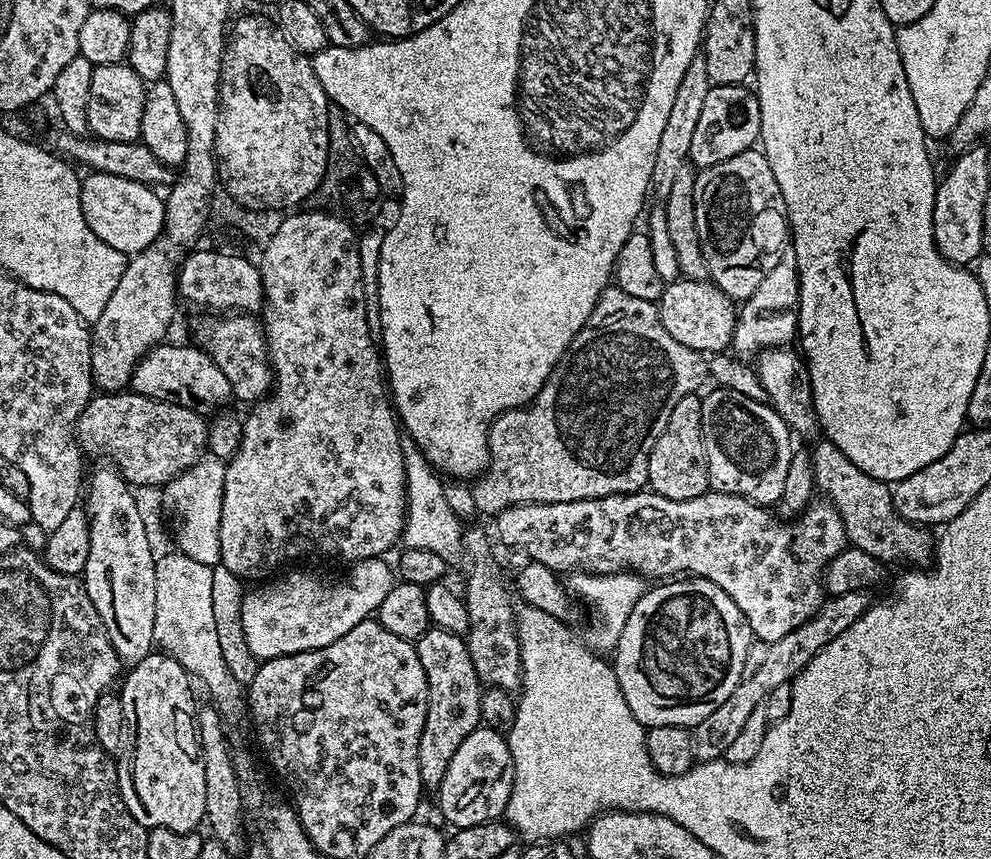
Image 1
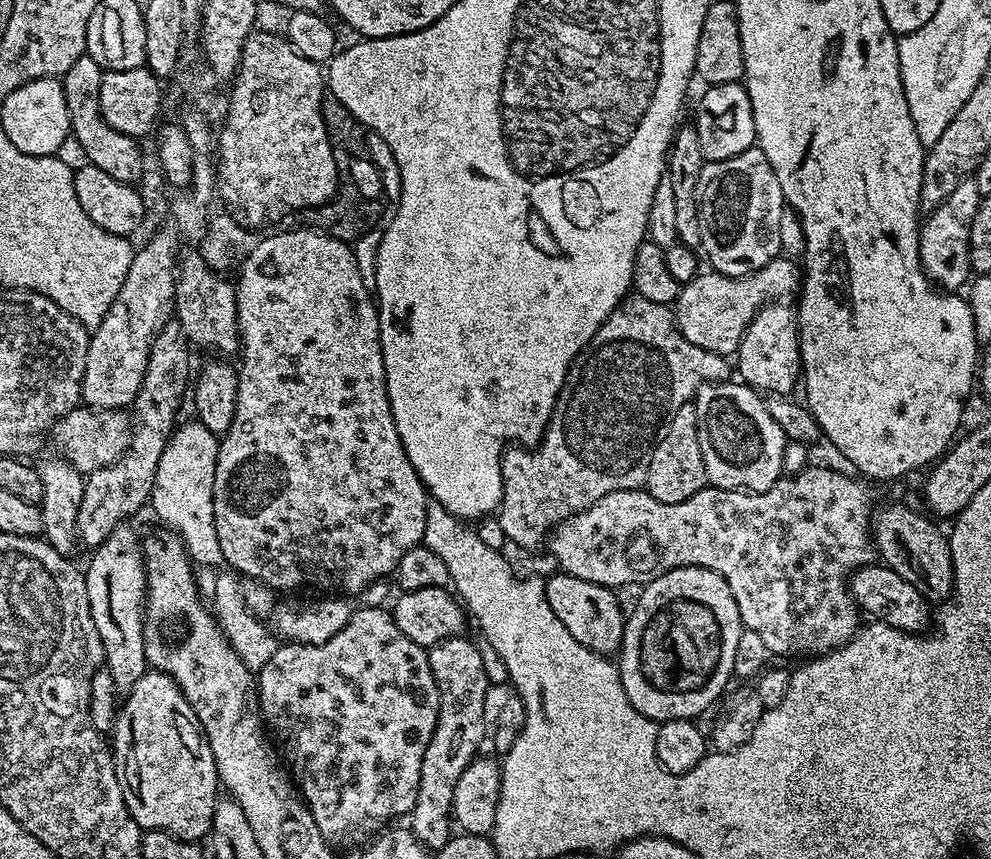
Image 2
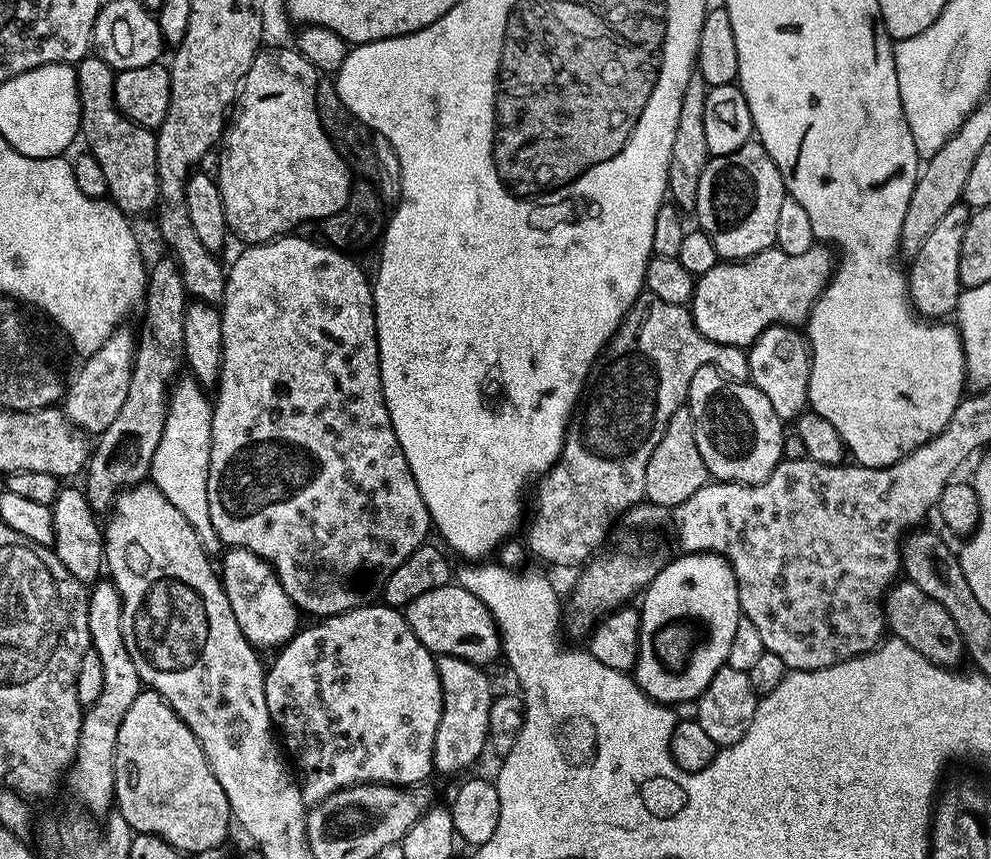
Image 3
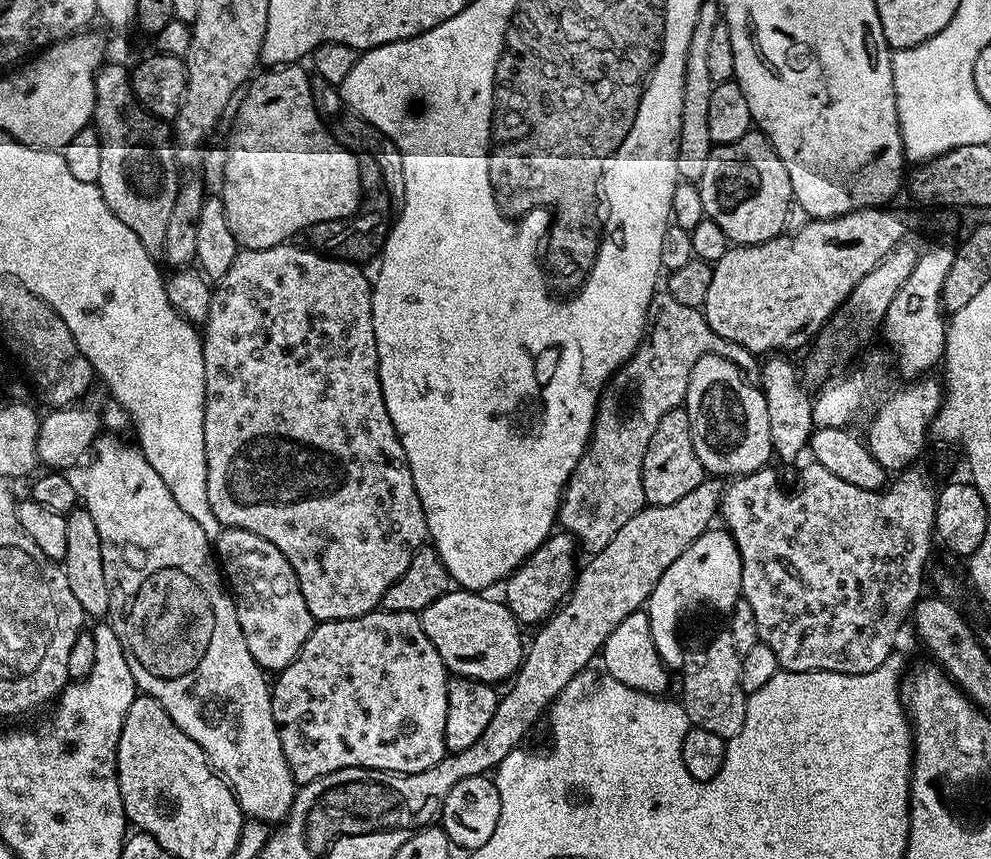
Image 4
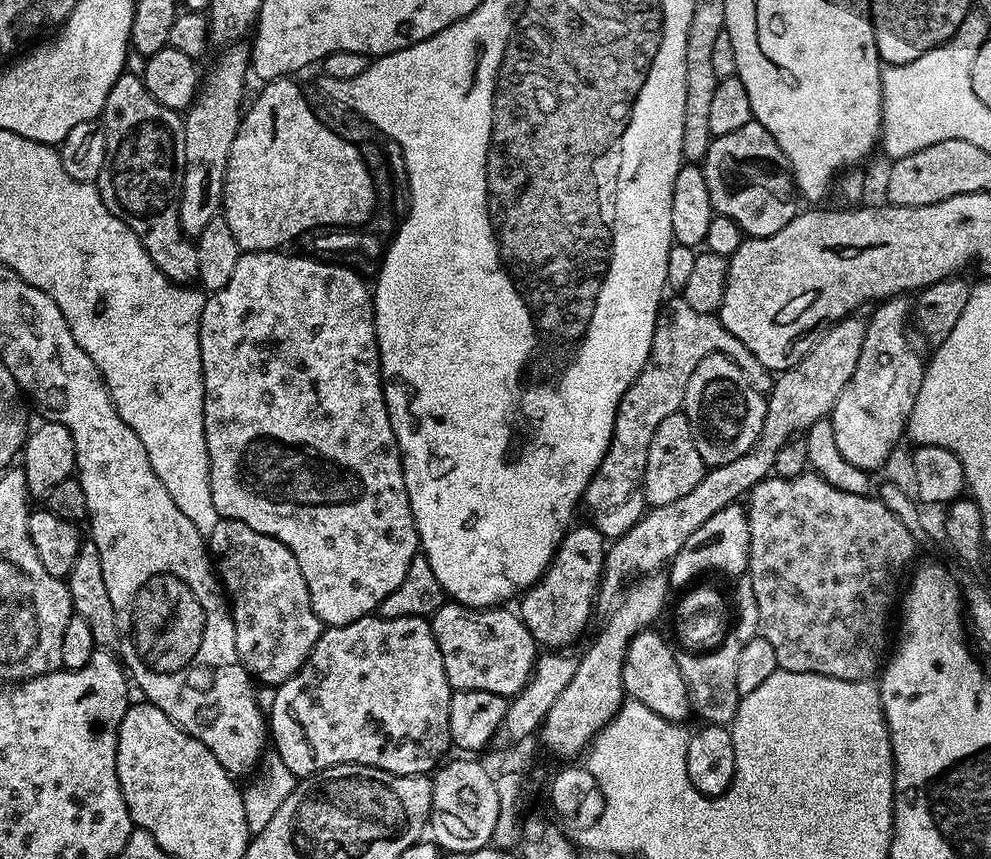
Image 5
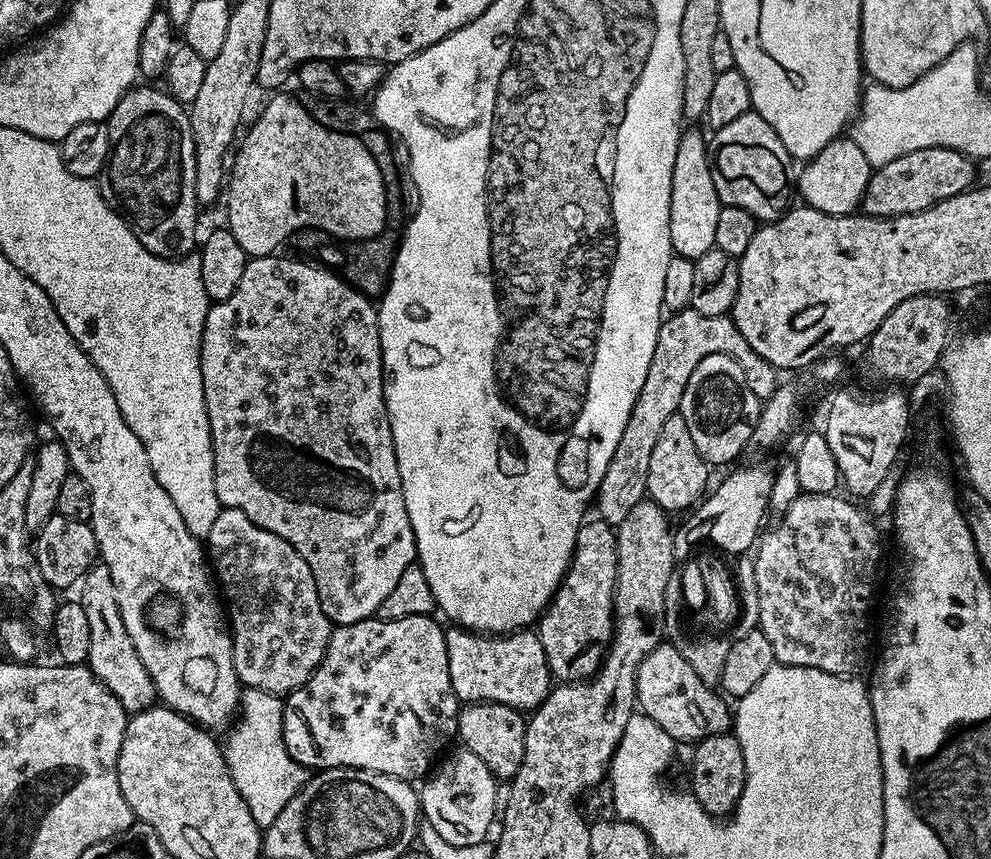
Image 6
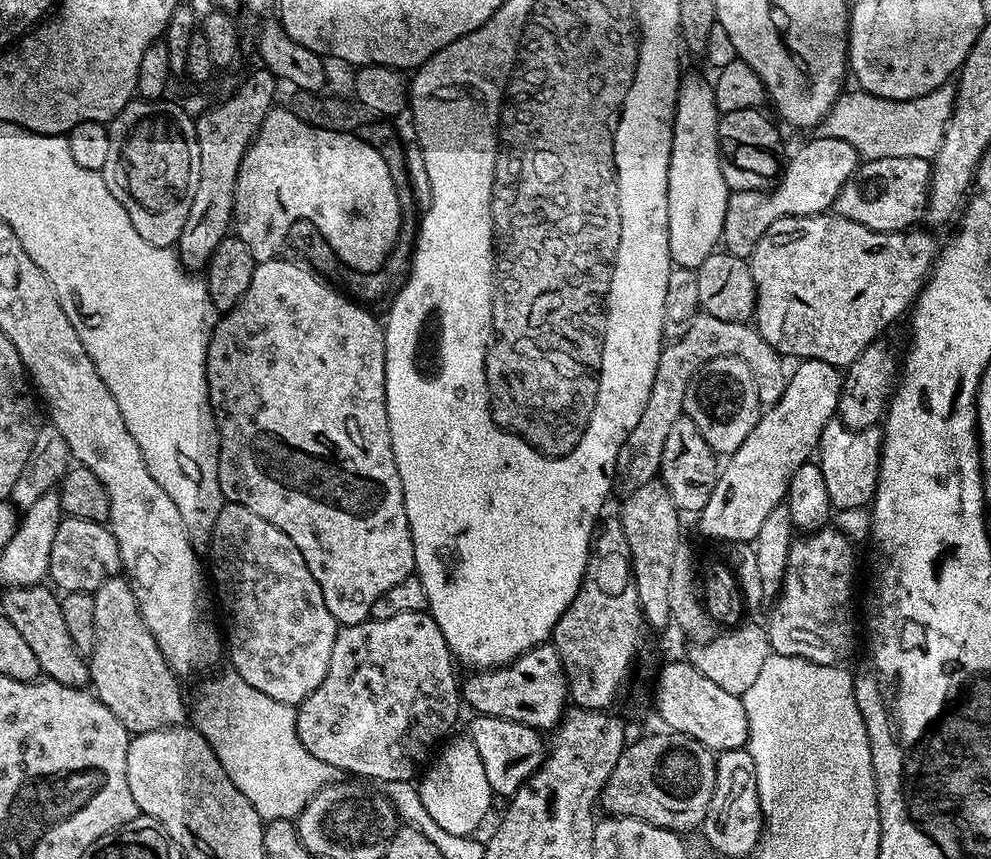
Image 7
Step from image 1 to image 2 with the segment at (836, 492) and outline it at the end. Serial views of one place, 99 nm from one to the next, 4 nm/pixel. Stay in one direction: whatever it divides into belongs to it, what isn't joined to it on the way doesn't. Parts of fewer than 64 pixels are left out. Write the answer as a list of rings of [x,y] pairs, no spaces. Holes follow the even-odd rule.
[[[888,504],[875,513],[872,521],[872,538],[876,541],[879,559],[894,574],[902,574],[910,586],[917,588],[930,602],[944,600],[953,595],[954,566],[948,536],[940,533],[926,517],[904,504]]]

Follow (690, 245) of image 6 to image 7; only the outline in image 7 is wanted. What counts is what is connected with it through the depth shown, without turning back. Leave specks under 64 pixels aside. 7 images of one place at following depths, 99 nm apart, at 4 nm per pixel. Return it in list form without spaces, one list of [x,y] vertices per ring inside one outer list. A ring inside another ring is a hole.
[[[685,75],[676,93],[672,149],[668,167],[668,253],[678,268],[697,268],[721,247],[730,190],[722,178],[716,90],[700,76]]]

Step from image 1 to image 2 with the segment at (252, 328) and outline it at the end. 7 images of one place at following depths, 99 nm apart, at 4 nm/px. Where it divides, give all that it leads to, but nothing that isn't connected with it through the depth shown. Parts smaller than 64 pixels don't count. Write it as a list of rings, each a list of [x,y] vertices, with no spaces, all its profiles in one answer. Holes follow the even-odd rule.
[[[181,251],[176,262],[174,318],[182,326],[189,345],[209,348],[212,354],[239,353],[238,310],[233,281],[223,280],[221,273],[204,261],[199,251]]]

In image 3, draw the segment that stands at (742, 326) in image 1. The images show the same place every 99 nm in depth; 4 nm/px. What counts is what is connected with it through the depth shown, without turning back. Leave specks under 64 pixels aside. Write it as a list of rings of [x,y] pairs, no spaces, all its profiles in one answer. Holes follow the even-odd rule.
[[[772,325],[749,347],[750,382],[770,401],[782,422],[792,422],[808,404],[811,355],[803,335],[789,325]]]

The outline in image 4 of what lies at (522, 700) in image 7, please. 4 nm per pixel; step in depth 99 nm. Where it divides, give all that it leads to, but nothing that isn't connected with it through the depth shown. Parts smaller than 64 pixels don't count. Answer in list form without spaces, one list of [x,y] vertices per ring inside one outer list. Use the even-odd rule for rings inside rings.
[[[453,590],[442,594],[438,602],[430,602],[426,610],[418,615],[422,630],[426,630],[426,638],[434,642],[434,650],[442,658],[444,667],[452,676],[465,676],[471,680],[481,680],[483,684],[499,685],[499,680],[511,681],[524,660],[526,640],[520,637],[522,625],[508,605],[499,599],[491,600],[488,594],[476,590]]]

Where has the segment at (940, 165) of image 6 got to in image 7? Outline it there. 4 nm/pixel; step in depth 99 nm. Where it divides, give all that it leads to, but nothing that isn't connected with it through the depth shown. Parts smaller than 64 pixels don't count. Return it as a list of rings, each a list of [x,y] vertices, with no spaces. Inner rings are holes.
[[[874,158],[860,162],[838,190],[834,212],[845,216],[870,230],[902,232],[912,230],[923,221],[931,163],[922,158]],[[917,223],[917,224],[916,224]]]

